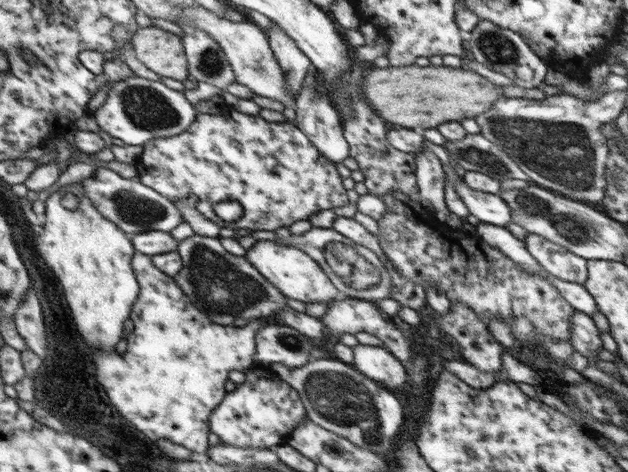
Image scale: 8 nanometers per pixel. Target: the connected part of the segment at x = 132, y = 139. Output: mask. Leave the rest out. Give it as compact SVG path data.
M139 76L114 82L106 102L94 113L98 127L108 135L121 139L127 145L144 145L150 139L173 136L189 130L197 111L180 91Z

